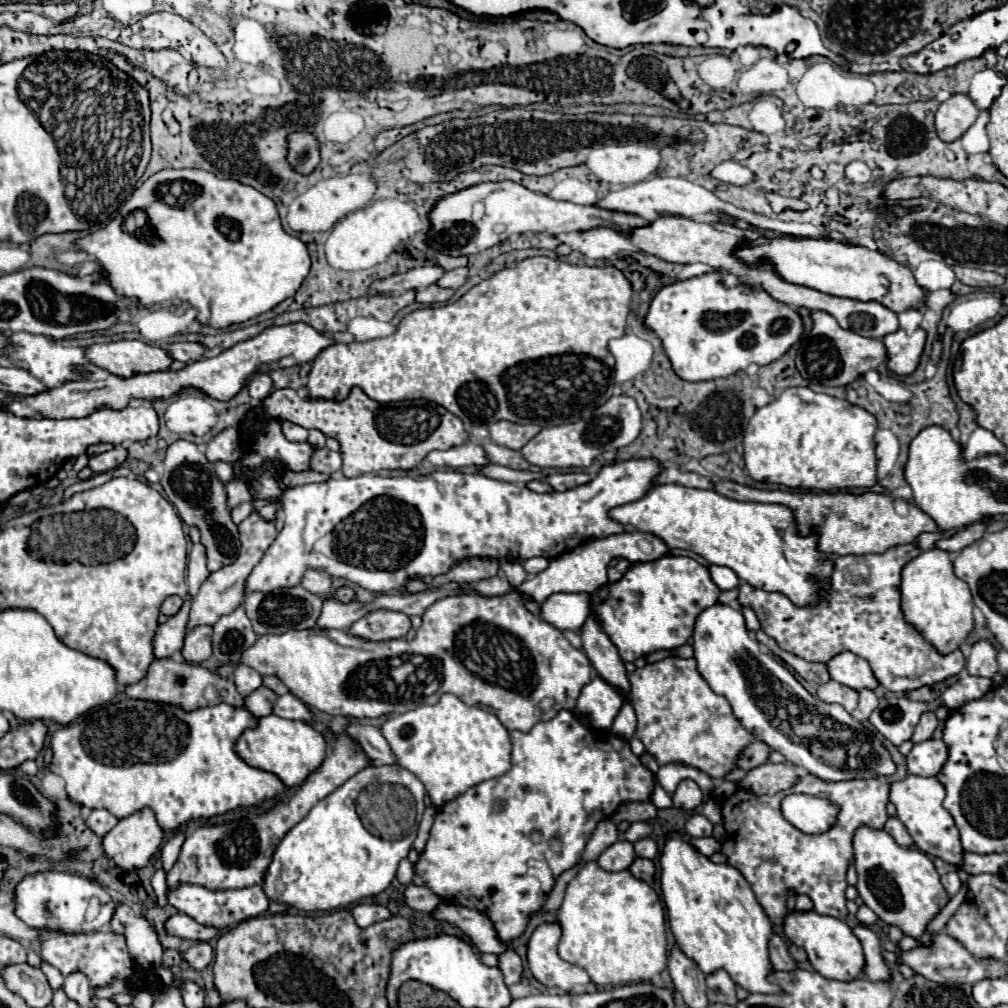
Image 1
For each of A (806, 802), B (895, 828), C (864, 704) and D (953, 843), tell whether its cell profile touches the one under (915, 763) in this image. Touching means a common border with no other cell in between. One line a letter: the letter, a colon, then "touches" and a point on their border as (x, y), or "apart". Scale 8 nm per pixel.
A: apart
B: apart
C: apart
D: touches (920, 775)

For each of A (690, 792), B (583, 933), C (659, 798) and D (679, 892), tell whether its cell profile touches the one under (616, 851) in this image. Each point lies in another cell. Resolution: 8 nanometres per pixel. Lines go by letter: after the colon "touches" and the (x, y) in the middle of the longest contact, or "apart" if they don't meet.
A: apart
B: touches (608, 869)
C: apart
D: apart

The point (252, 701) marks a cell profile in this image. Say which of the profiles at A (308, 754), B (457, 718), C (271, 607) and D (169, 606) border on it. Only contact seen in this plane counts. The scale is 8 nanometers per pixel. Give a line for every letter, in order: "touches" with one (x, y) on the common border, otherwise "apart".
A: touches (264, 715)
B: apart
C: apart
D: apart

